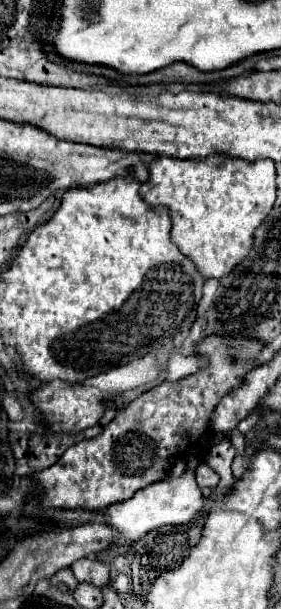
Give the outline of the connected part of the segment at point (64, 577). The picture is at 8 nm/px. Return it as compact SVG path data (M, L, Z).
M64 568L59 570L55 575L50 578L52 585L64 583L71 591L77 586L77 580L75 579L70 568Z

